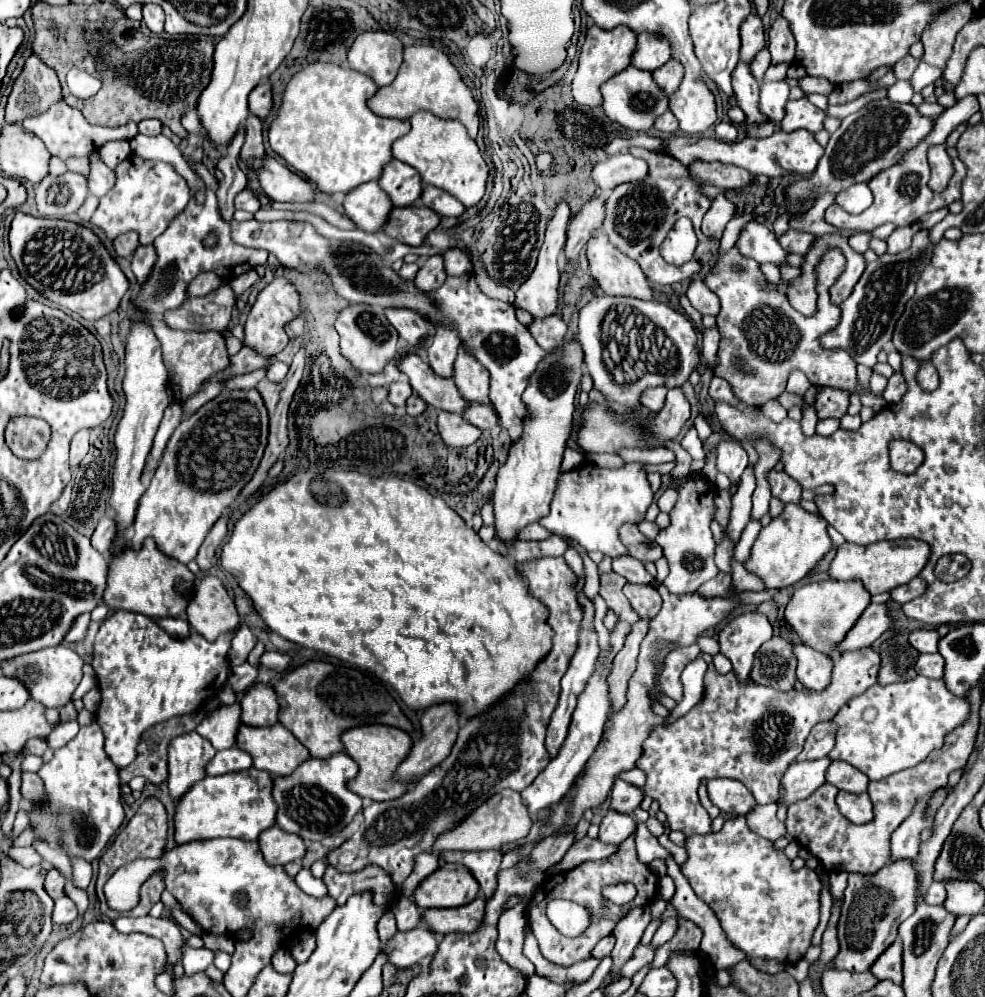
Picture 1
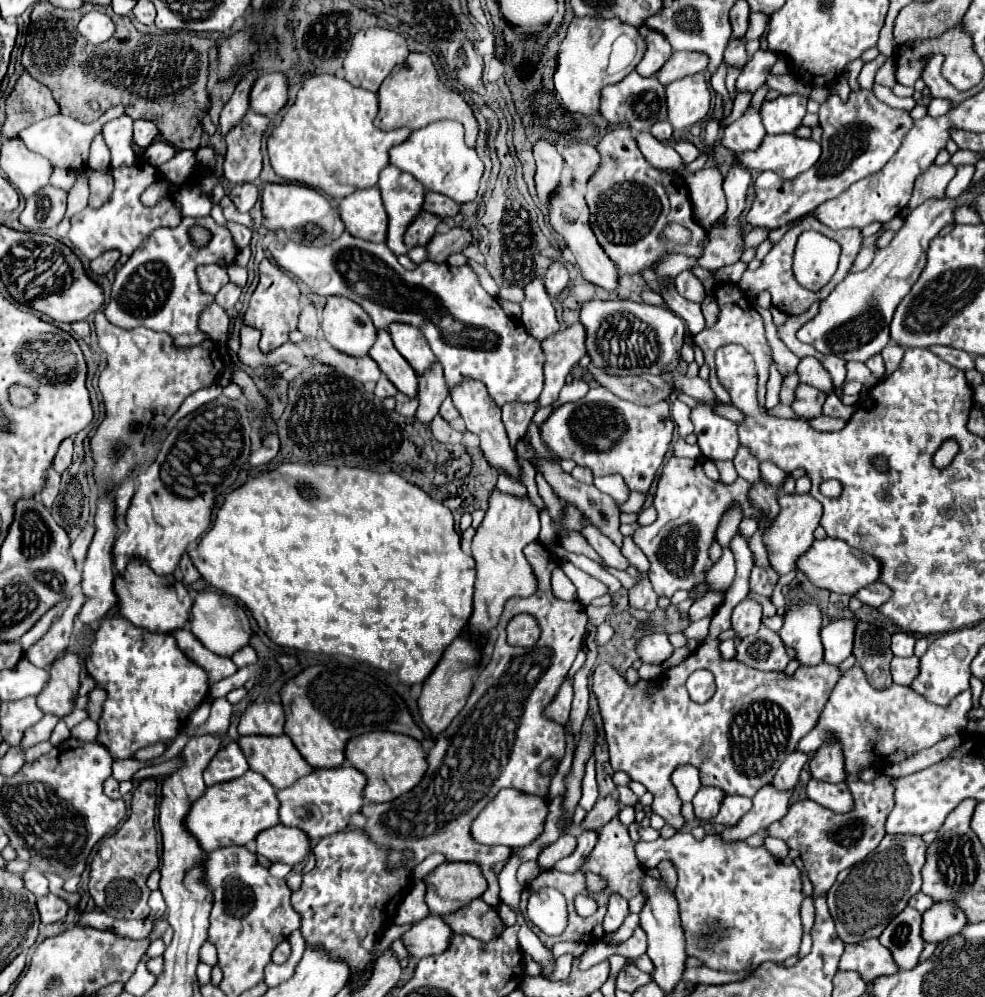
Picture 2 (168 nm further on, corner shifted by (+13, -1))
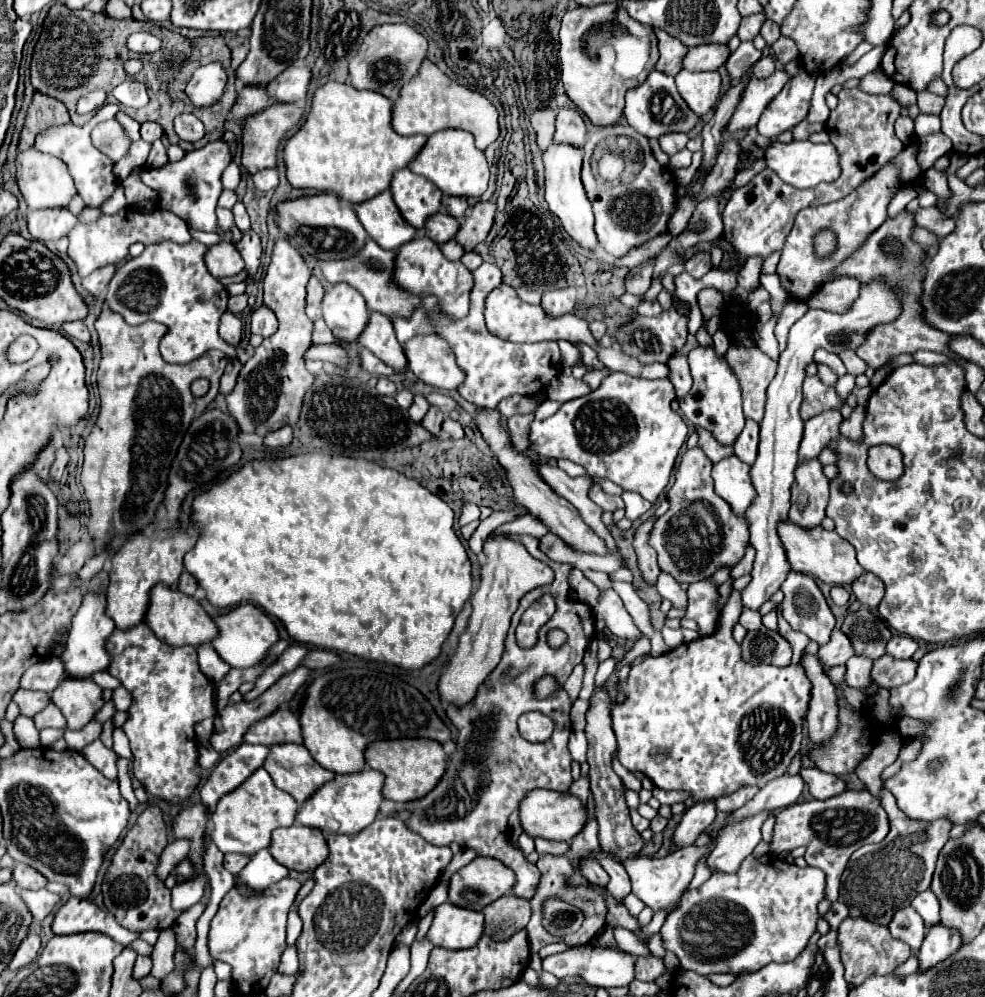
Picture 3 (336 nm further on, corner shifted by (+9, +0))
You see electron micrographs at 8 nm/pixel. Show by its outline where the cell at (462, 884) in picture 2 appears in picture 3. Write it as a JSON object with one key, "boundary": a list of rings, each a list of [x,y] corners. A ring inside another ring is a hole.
{"boundary":[[[475,857],[463,869],[453,873],[453,877],[449,881],[449,901],[453,901],[453,905],[457,905],[457,907],[481,911],[483,907],[487,907],[495,899],[511,893],[515,883],[517,883],[515,873],[507,865],[503,865],[499,859],[495,859],[495,857]]]}

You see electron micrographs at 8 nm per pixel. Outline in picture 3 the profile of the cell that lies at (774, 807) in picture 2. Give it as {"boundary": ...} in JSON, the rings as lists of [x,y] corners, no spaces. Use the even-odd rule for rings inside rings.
{"boundary":[[[765,813],[765,815],[755,815],[753,819],[747,819],[745,823],[733,823],[733,825],[729,825],[729,827],[723,827],[721,831],[719,831],[719,839],[717,839],[717,847],[709,853],[709,857],[707,857],[707,867],[713,871],[713,873],[735,873],[739,867],[741,867],[741,863],[743,863],[743,859],[747,857],[747,855],[751,855],[753,853],[753,849],[757,847],[757,843],[761,841],[761,825],[763,825],[763,821],[769,817],[769,813]]]}

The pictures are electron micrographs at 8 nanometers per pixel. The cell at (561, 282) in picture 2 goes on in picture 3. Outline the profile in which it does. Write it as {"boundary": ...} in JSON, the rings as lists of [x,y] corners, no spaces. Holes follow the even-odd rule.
{"boundary":[[[573,287],[567,289],[550,290],[543,293],[541,307],[549,317],[561,317],[565,313],[571,313],[577,302],[577,291]]]}

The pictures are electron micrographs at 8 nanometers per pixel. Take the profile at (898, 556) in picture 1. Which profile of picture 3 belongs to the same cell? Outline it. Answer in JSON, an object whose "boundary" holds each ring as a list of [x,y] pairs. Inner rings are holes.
{"boundary":[[[785,519],[777,525],[777,533],[779,533],[781,545],[785,549],[787,561],[793,571],[809,573],[815,579],[821,579],[829,585],[843,585],[843,587],[849,585],[855,579],[855,575],[865,573],[863,567],[855,559],[853,545],[847,543],[845,539],[841,539],[835,531],[825,531],[821,525],[817,525],[813,529],[805,529],[805,527],[795,525],[789,519]]]}

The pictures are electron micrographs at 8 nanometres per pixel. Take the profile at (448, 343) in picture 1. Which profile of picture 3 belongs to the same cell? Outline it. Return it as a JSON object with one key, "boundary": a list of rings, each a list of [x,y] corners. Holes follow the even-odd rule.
{"boundary":[[[429,407],[429,411],[427,411],[427,415],[425,415],[425,419],[423,419],[423,427],[431,433],[431,435],[435,435],[435,437],[439,437],[439,431],[441,431],[441,423],[443,423],[443,413],[441,411],[437,411],[435,407]]]}

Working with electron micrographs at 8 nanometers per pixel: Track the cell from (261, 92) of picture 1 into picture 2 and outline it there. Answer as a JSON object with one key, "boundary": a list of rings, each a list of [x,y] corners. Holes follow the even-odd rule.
{"boundary":[[[283,72],[263,74],[251,88],[249,108],[263,116],[275,116],[287,102],[287,82]]]}

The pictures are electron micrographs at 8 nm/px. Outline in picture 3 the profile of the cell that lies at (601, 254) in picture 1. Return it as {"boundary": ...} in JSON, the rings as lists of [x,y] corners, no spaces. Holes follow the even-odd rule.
{"boundary":[[[553,143],[547,147],[543,153],[545,161],[545,201],[555,217],[563,223],[563,229],[585,249],[595,249],[597,247],[597,237],[593,231],[593,211],[591,203],[583,191],[581,183],[581,159],[583,159],[583,149],[573,147],[567,143]]]}

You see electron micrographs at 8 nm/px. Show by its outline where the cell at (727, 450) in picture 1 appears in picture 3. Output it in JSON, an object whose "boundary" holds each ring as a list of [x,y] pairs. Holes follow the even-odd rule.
{"boundary":[[[697,345],[695,349],[689,351],[689,367],[691,367],[691,377],[693,377],[693,387],[691,391],[679,399],[679,407],[683,415],[695,425],[695,427],[705,427],[711,431],[719,443],[731,445],[733,439],[743,431],[745,425],[745,415],[741,409],[741,385],[729,367],[727,359],[723,355],[717,355],[713,345],[703,347]]]}

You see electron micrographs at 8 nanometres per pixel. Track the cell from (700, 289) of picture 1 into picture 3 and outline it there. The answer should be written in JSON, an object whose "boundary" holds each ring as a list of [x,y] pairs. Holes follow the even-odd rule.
{"boundary":[[[697,251],[691,259],[687,259],[685,263],[685,271],[695,277],[695,279],[701,279],[707,271],[711,269],[711,255],[707,251]]]}

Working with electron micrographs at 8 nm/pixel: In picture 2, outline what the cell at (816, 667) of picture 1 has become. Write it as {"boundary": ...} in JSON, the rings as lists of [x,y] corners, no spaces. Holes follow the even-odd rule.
{"boundary":[[[797,602],[785,612],[785,624],[779,636],[787,648],[795,650],[801,666],[817,666],[823,662],[823,646],[819,638],[821,612],[815,604]]]}

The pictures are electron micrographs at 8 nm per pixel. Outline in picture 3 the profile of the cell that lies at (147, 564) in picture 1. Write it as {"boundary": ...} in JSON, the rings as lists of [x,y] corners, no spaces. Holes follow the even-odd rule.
{"boundary":[[[157,585],[151,591],[151,603],[149,603],[149,609],[147,609],[145,623],[153,629],[153,633],[161,641],[165,641],[173,647],[181,647],[181,645],[199,647],[203,643],[211,643],[217,637],[215,621],[209,617],[209,613],[195,599],[179,593],[177,589],[165,587],[165,585]]]}

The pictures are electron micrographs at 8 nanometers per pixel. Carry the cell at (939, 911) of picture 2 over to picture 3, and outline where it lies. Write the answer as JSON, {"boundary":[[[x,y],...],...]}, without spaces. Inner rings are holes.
{"boundary":[[[941,923],[937,927],[931,927],[917,953],[919,971],[927,971],[935,967],[937,963],[955,955],[959,947],[961,947],[961,939],[957,931],[949,931],[949,927],[943,927]]]}

